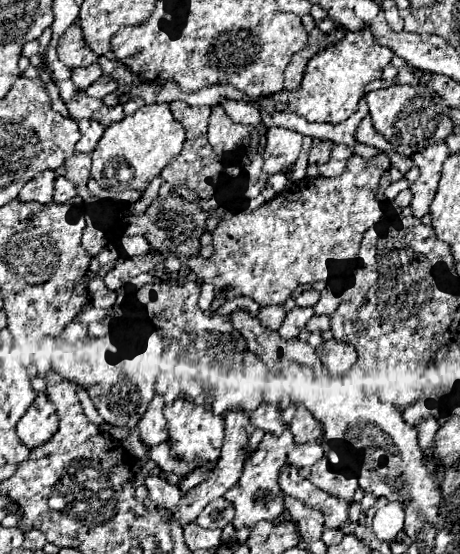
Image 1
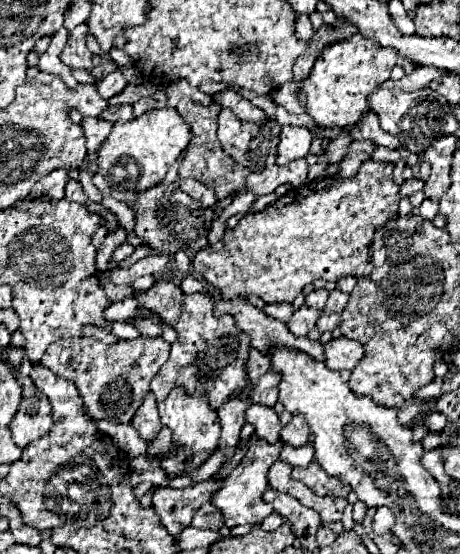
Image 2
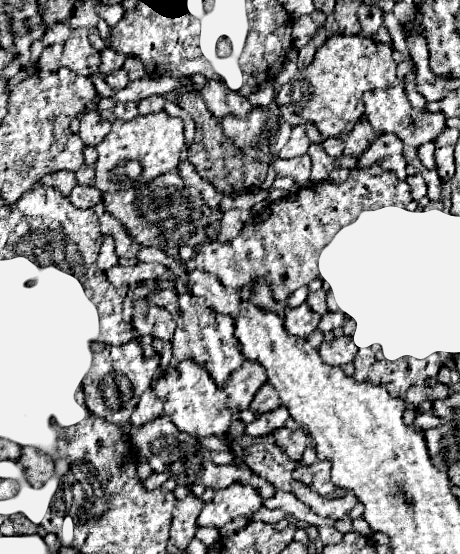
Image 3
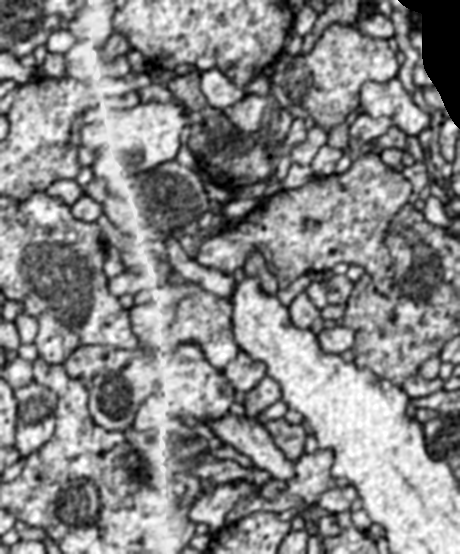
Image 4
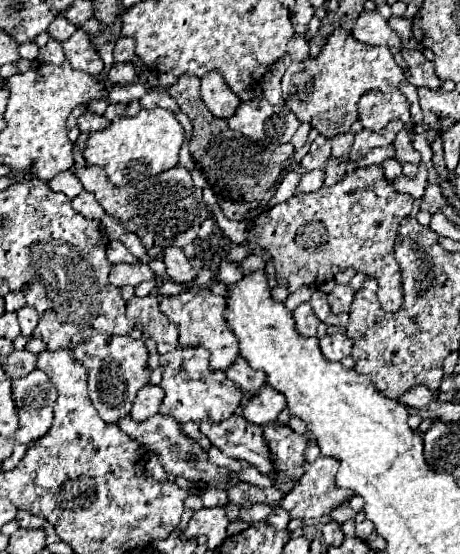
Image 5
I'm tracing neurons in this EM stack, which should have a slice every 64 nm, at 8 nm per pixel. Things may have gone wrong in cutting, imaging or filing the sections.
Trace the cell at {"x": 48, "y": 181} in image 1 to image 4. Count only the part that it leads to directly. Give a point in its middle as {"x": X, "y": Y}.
{"x": 69, "y": 191}

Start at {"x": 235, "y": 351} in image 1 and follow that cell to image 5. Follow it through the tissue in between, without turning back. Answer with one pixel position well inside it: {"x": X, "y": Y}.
{"x": 201, "y": 317}

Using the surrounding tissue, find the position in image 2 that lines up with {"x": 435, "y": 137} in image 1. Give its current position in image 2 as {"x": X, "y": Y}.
{"x": 443, "y": 137}

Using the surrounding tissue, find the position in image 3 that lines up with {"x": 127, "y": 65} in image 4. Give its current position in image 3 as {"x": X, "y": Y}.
{"x": 129, "y": 74}

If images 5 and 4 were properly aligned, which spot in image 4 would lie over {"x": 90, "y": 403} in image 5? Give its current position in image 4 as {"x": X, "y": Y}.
{"x": 91, "y": 412}

